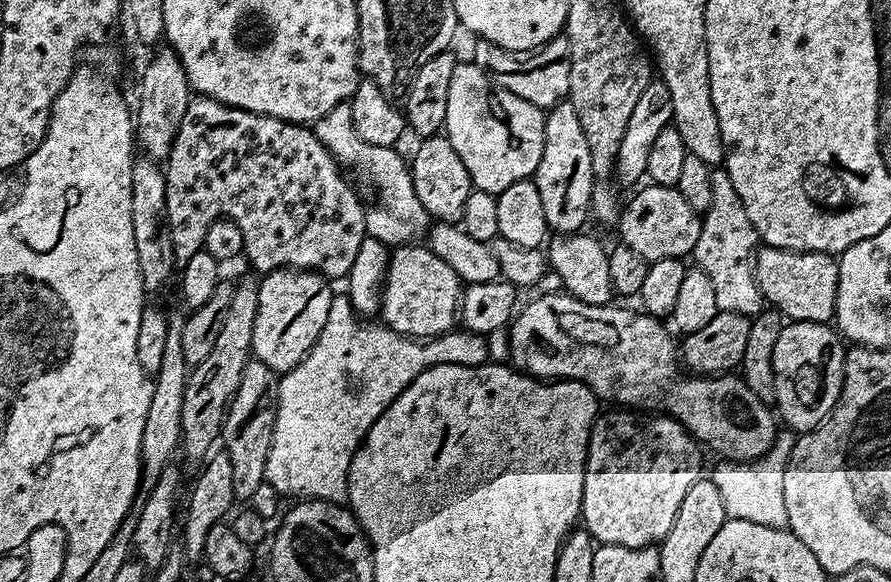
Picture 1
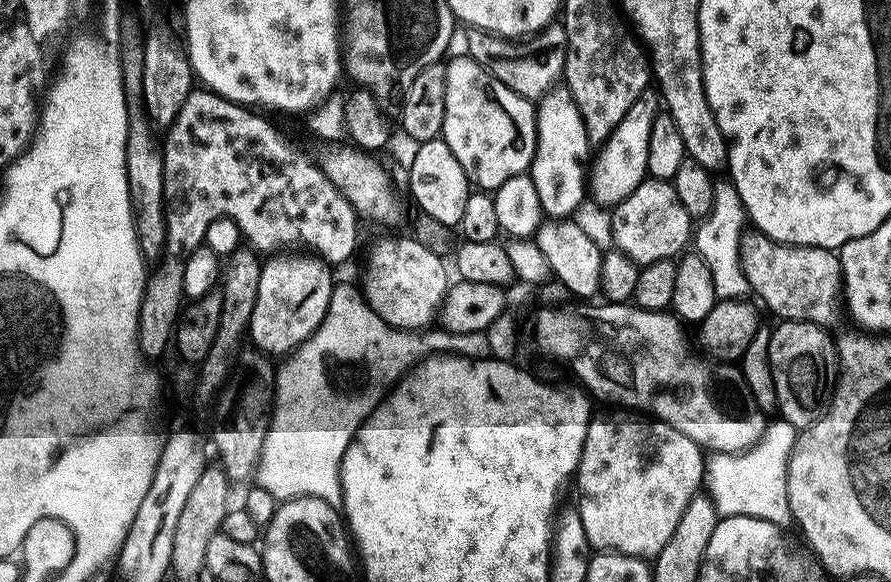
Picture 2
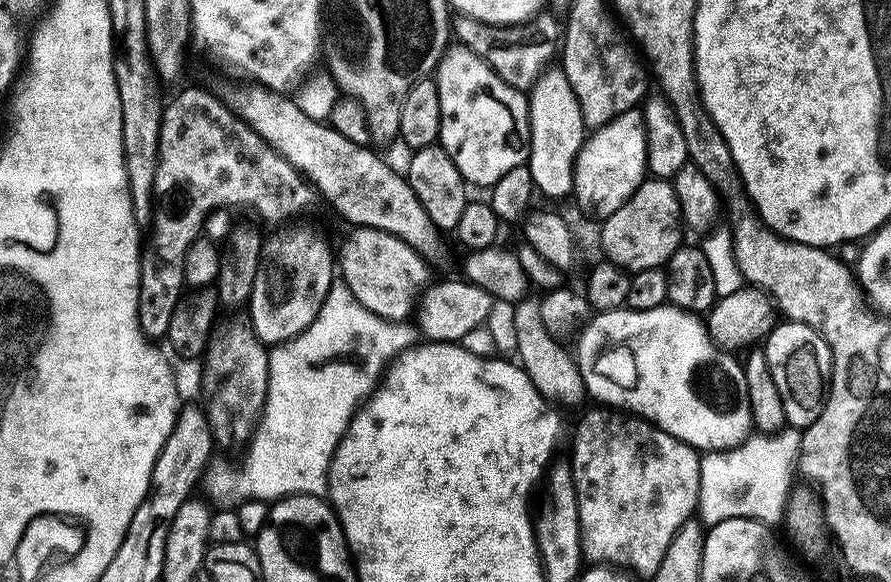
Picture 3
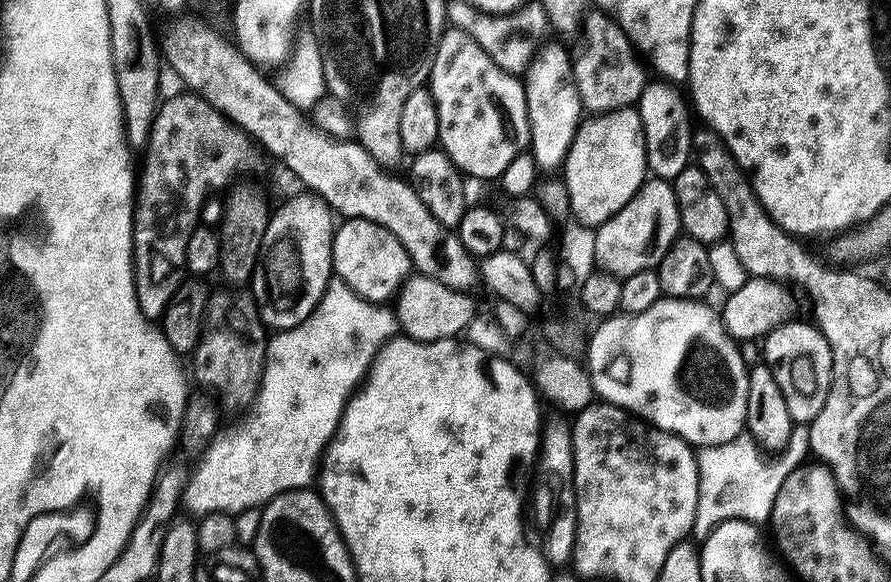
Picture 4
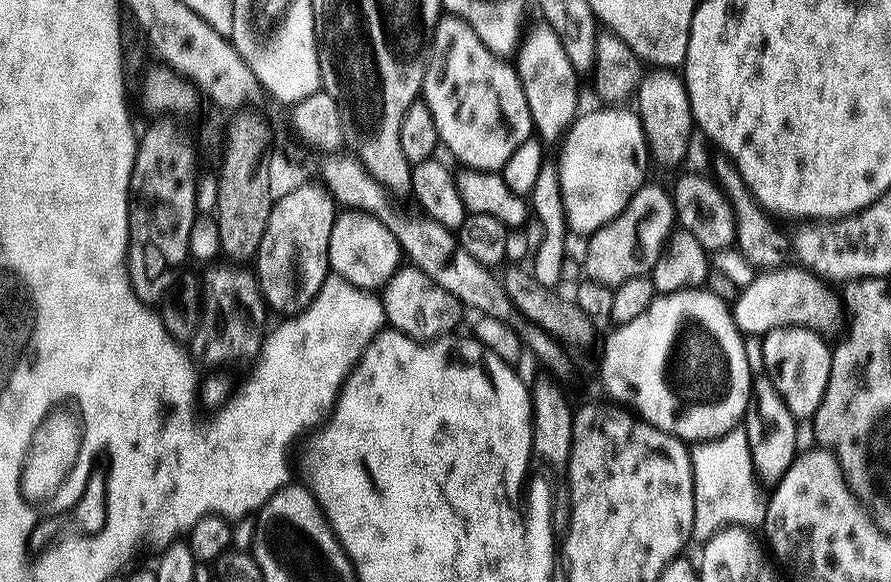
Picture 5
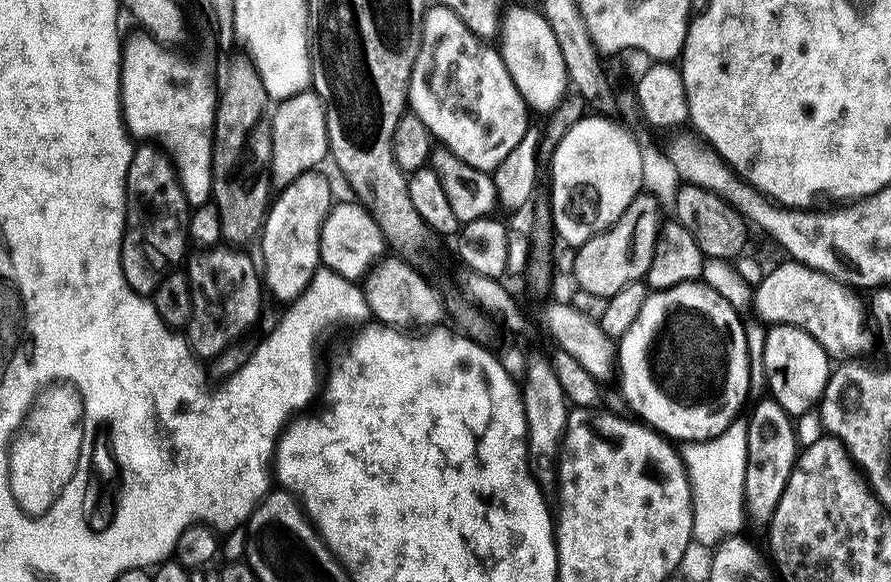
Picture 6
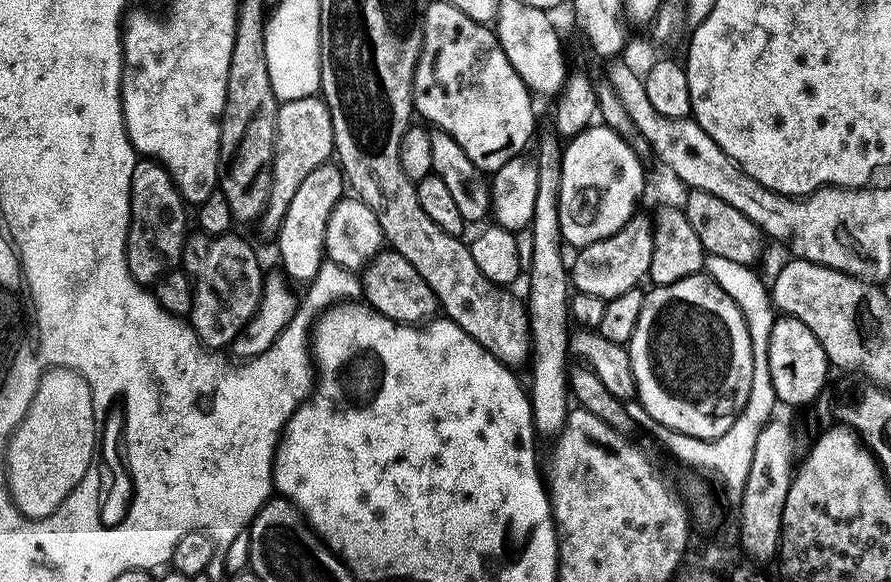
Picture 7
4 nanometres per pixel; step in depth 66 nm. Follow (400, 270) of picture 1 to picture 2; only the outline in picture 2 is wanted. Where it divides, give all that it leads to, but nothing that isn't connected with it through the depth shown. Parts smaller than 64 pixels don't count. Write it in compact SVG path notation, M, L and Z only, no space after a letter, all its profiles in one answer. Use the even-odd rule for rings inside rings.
M408 236L397 240L376 240L364 260L364 299L387 324L395 328L424 330L437 315L450 287L448 272L436 252Z

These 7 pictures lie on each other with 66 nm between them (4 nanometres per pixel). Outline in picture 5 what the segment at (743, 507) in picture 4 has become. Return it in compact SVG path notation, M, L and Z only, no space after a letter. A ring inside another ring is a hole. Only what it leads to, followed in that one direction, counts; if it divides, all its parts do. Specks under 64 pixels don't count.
M743 427L731 428L717 440L705 440L691 449L694 482L693 541L707 542L721 528L759 525L764 518L762 498L756 494L758 482L752 470L752 455Z

